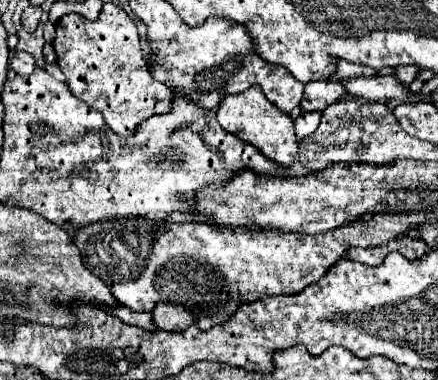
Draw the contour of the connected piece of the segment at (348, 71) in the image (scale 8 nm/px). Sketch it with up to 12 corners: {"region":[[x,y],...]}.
{"region":[[336,61],[338,71],[332,81],[356,75],[376,75],[372,67],[352,65],[348,61]]}

